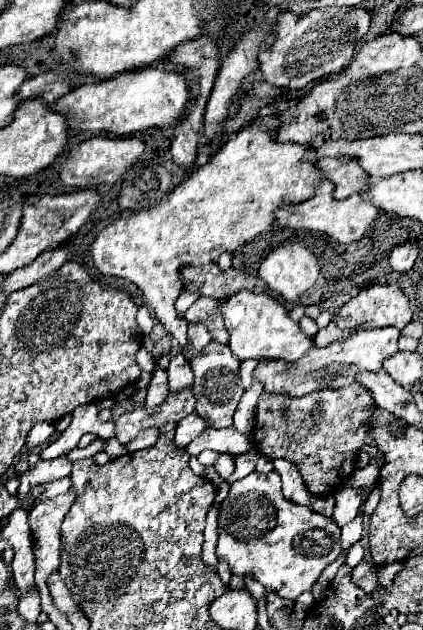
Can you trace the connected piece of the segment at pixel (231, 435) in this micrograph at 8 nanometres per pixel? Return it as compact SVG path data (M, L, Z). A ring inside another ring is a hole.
M233 426L225 430L207 428L203 434L199 434L193 442L189 442L187 452L191 456L197 456L203 450L215 450L215 452L229 452L229 454L245 454L251 446L251 436L237 432Z

